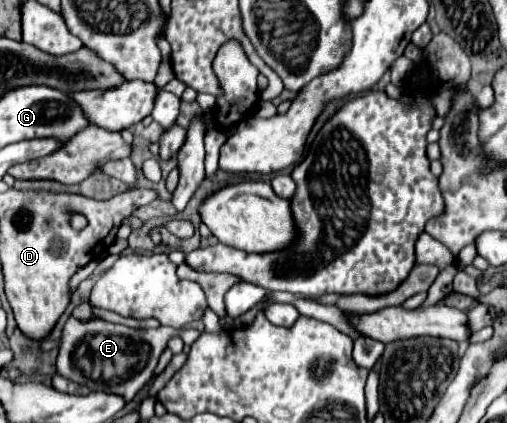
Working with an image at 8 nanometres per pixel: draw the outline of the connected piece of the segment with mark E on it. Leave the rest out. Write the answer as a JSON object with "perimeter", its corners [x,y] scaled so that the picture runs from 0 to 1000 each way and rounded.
{"perimeter":[[[138,749],[122,783],[114,882],[146,905],[170,910],[178,924],[229,929],[256,953],[300,891],[300,877],[327,825],[327,806],[343,792],[351,792],[351,783],[323,768],[308,778],[260,778],[213,764],[205,754],[162,764]]]}

